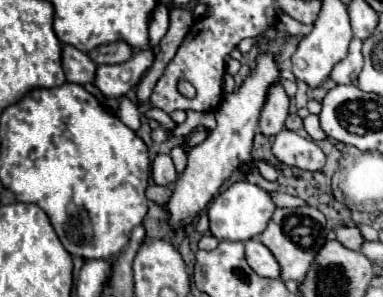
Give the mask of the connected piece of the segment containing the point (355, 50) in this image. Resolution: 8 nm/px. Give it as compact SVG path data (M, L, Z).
M352 40L350 48L348 48L348 56L344 60L340 60L340 64L336 64L336 68L332 68L330 72L330 80L336 84L354 84L360 70L362 70L362 42L360 40Z

